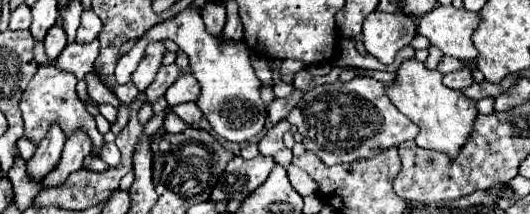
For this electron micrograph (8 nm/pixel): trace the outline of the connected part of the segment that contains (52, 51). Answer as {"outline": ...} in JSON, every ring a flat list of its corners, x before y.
{"outline":[[54,25,46,33,46,39,44,39,43,44,48,58,55,60,60,55,60,51,64,49,64,45,66,45,66,33,60,27]]}

